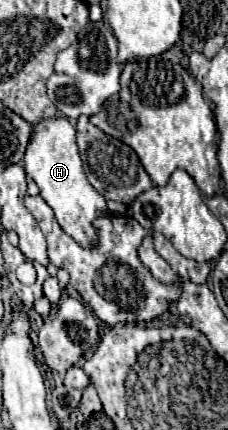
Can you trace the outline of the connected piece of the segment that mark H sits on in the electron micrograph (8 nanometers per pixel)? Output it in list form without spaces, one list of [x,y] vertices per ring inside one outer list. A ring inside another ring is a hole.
[[[66,117],[40,119],[32,127],[32,137],[22,159],[26,175],[34,179],[40,189],[40,197],[52,207],[60,227],[76,239],[80,245],[90,247],[96,239],[96,229],[92,229],[92,219],[106,213],[106,199],[94,191],[94,187],[84,177],[82,161],[76,147],[76,129]]]

